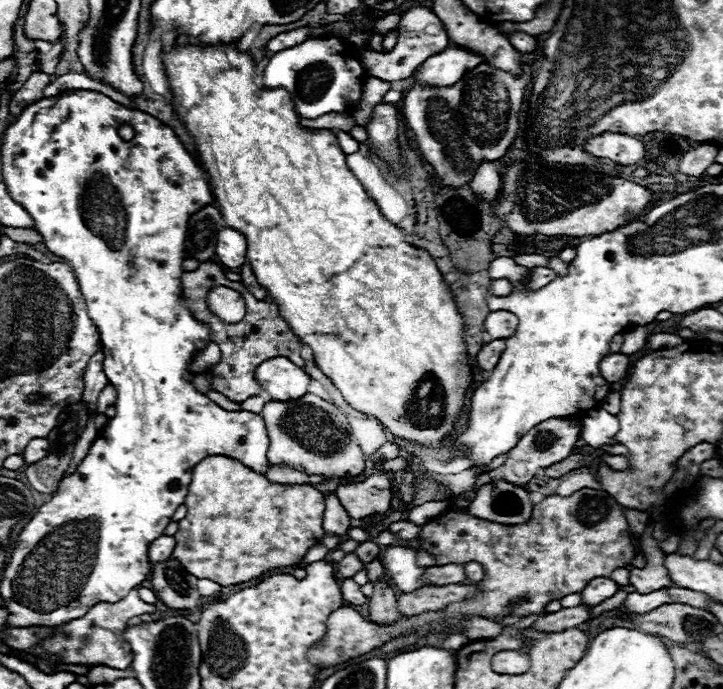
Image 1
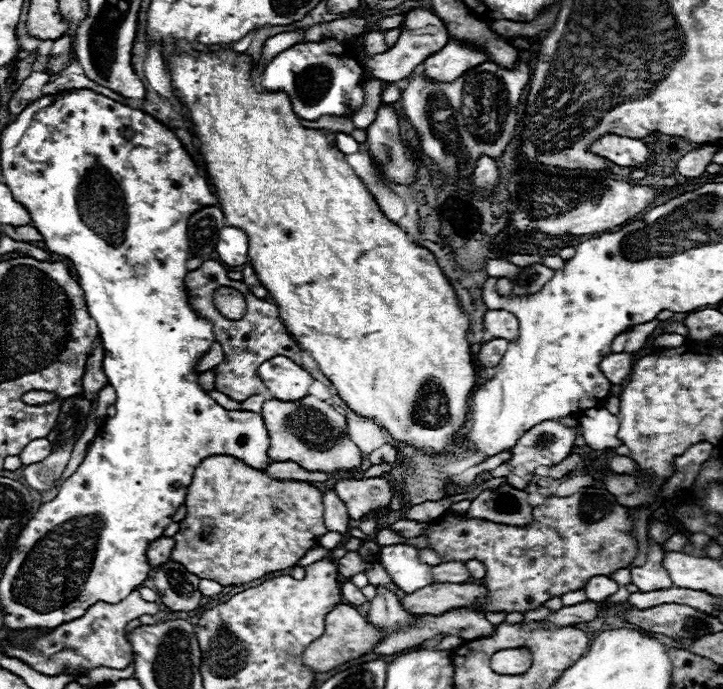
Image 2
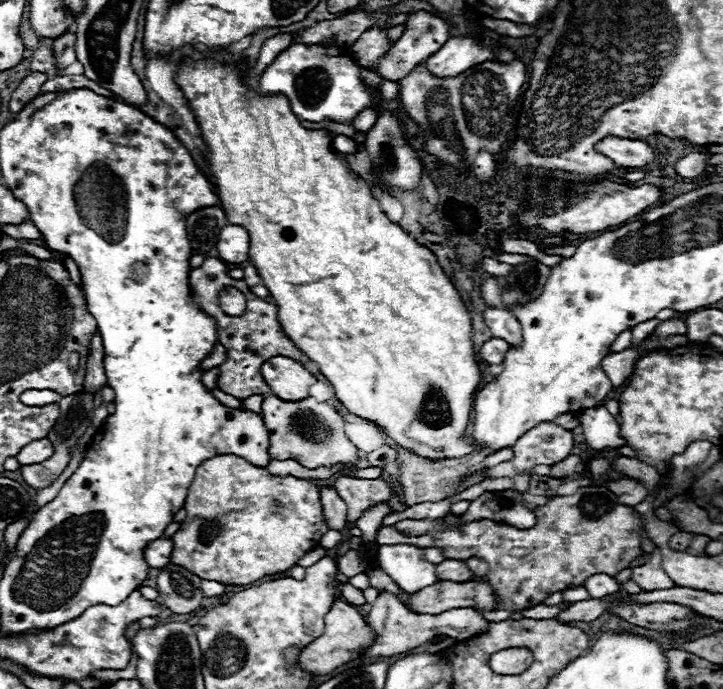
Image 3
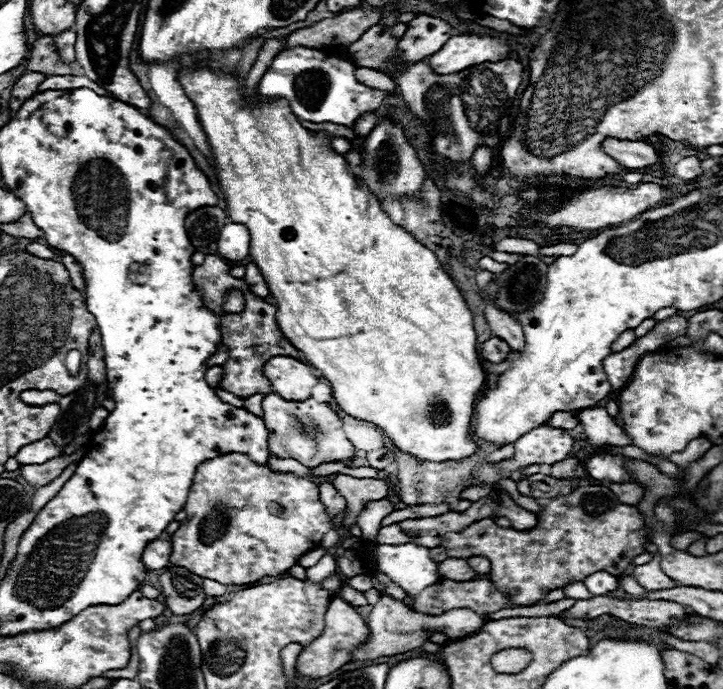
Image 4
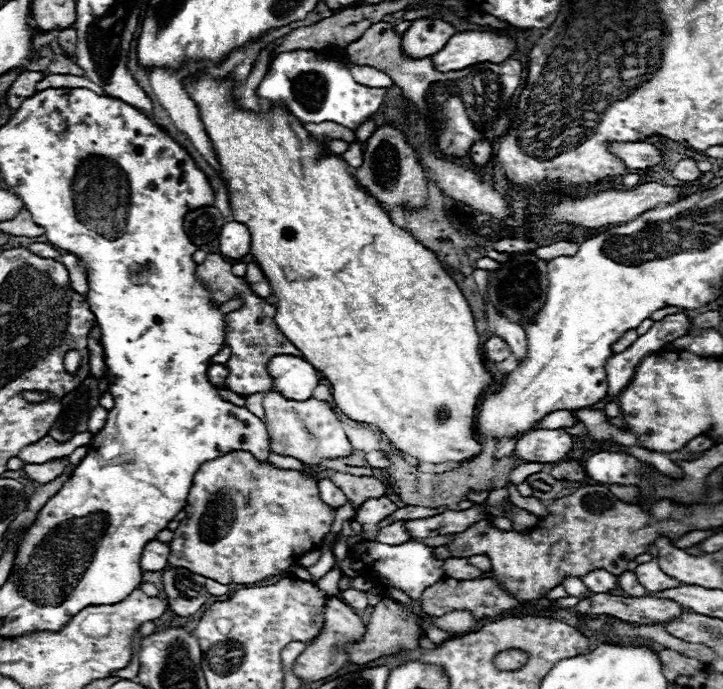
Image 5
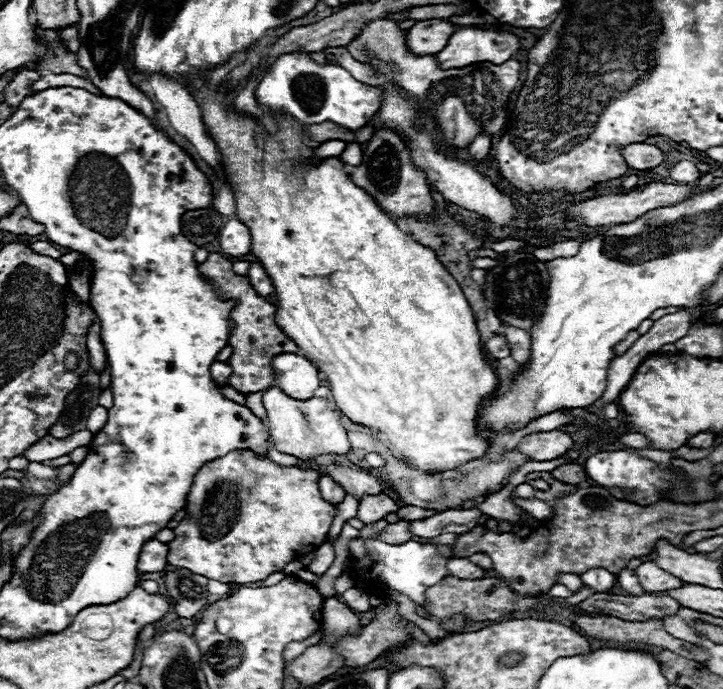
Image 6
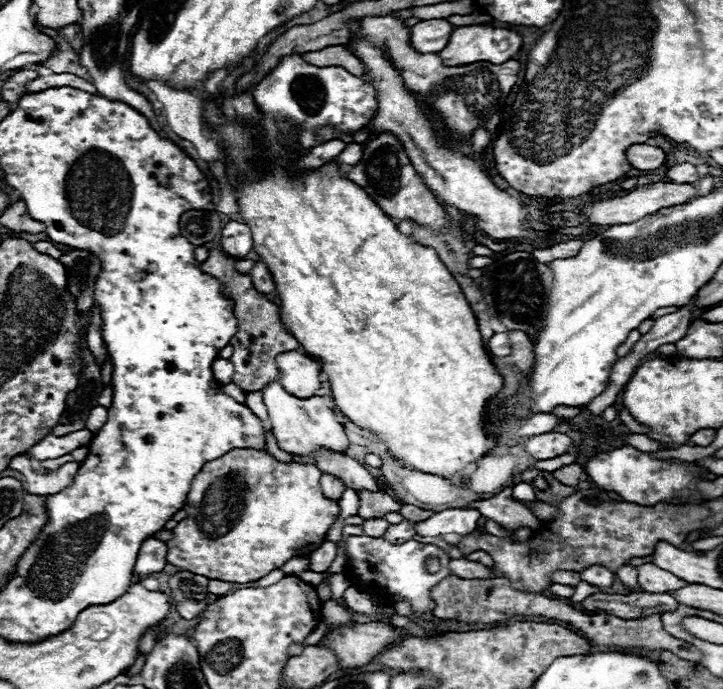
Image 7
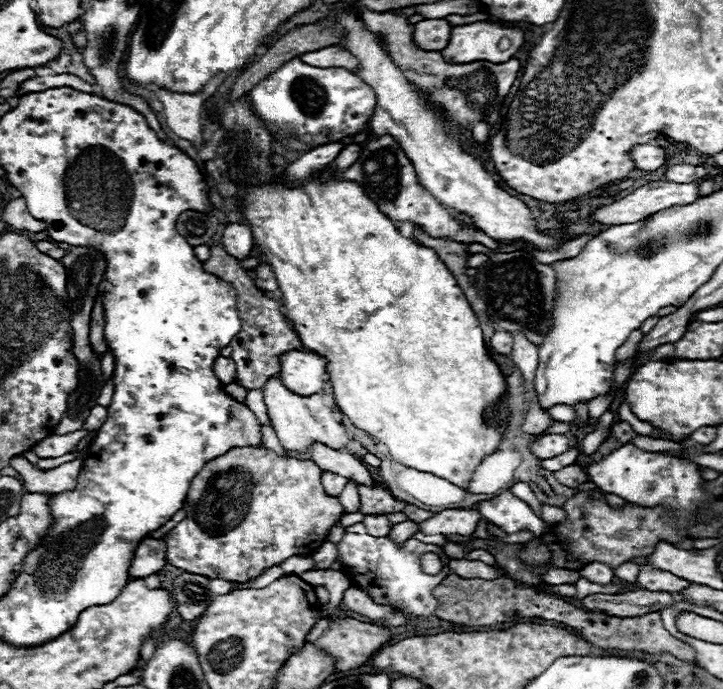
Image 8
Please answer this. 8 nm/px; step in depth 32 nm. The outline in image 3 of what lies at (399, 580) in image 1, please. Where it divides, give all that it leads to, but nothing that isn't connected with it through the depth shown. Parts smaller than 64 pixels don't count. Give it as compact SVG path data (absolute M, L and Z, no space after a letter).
M378 544L374 554L372 554L372 564L376 564L378 568L382 568L406 594L416 594L422 588L438 582L434 568L436 564L424 560L424 548L412 546L412 544Z

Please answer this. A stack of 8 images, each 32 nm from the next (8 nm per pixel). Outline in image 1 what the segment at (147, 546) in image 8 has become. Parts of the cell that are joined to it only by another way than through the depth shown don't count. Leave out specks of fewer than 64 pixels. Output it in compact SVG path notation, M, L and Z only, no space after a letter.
M160 536L160 538L156 538L156 540L148 546L148 560L150 560L152 564L168 560L168 558L172 556L174 546L176 546L176 540L174 540L172 536Z

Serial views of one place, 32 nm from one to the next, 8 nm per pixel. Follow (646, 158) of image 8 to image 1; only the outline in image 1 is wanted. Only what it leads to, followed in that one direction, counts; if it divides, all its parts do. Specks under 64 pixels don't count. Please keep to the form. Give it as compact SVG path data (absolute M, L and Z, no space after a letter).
M604 132L602 136L588 140L584 144L584 148L598 158L608 158L608 160L622 164L622 166L638 164L646 156L646 148L638 138L622 136L616 132Z

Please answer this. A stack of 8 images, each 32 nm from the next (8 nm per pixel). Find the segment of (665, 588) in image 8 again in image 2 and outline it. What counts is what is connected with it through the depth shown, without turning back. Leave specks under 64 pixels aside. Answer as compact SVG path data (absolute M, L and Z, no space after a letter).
M650 540L650 550L646 556L646 564L640 568L632 568L632 582L640 588L640 592L652 592L662 588L672 588L672 580L668 572L662 568L662 548Z

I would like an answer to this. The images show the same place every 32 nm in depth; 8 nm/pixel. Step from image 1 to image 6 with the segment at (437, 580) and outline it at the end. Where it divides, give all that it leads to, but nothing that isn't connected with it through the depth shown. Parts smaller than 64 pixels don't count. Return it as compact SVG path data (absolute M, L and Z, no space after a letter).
M450 558L448 560L448 572L450 576L458 576L462 580L474 580L474 578L488 578L490 572L480 568L478 564L472 564L468 558Z

